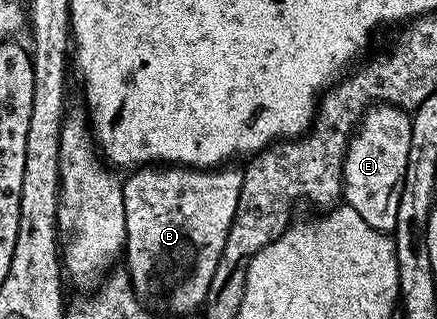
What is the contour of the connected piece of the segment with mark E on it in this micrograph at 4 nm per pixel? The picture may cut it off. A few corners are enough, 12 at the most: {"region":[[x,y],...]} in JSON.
{"region":[[373,104],[344,152],[343,200],[387,234],[411,116]]}

